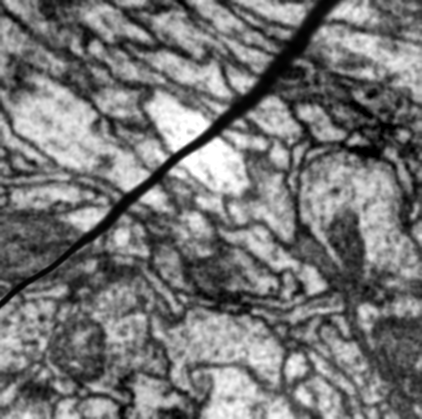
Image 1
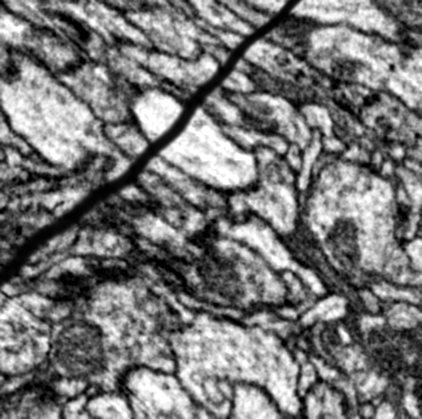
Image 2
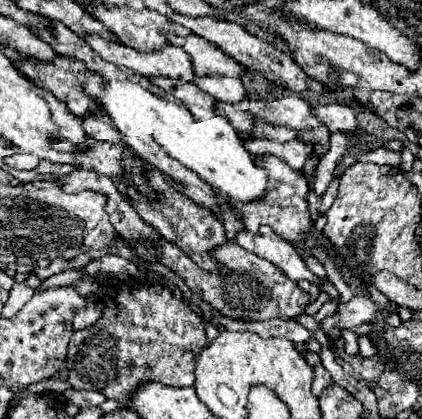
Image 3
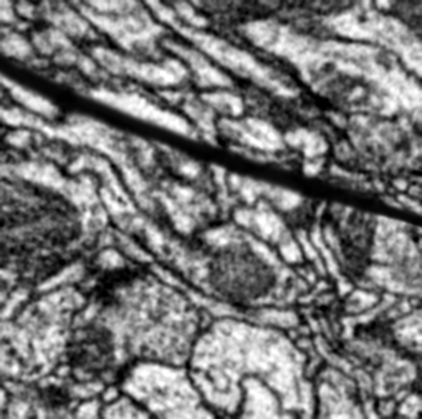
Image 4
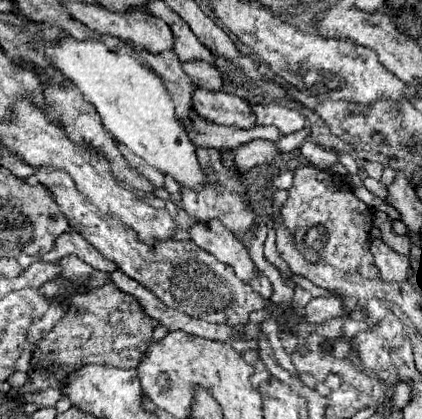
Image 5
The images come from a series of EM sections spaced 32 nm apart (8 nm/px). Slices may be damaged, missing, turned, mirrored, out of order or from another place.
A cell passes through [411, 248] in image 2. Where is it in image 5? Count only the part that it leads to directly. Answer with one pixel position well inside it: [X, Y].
[392, 265]

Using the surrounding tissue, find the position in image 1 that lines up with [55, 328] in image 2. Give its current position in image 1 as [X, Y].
[59, 330]

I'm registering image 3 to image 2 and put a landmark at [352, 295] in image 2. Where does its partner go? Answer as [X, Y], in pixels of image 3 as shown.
[368, 301]

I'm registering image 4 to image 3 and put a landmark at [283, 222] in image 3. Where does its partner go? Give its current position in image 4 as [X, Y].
[282, 196]

